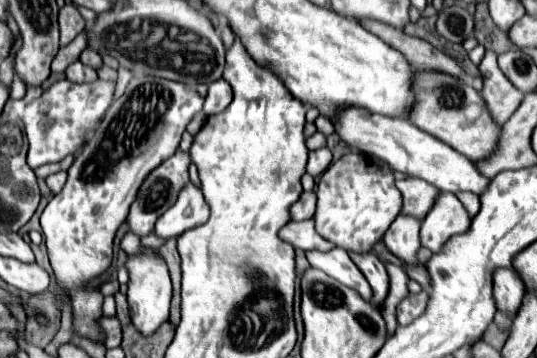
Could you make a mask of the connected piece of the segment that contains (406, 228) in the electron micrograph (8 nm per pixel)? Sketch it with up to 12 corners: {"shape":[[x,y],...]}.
{"shape":[[398,214],[384,234],[392,254],[418,264],[420,220]]}

